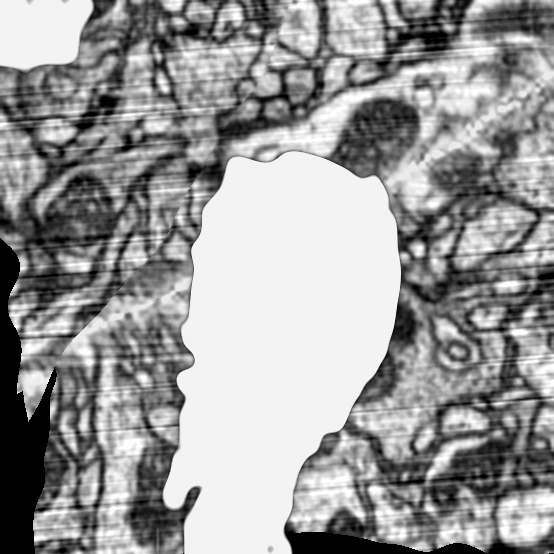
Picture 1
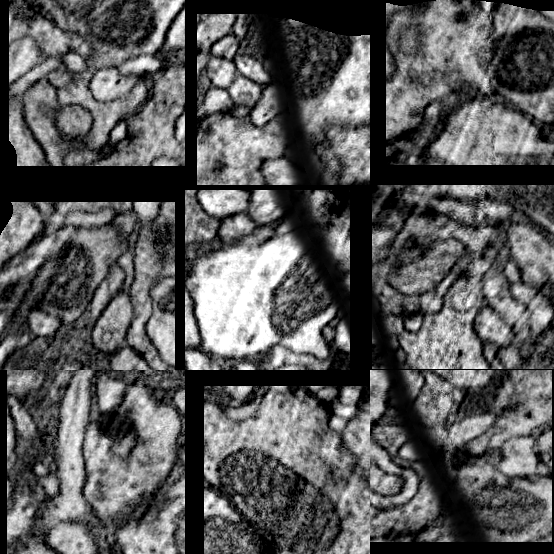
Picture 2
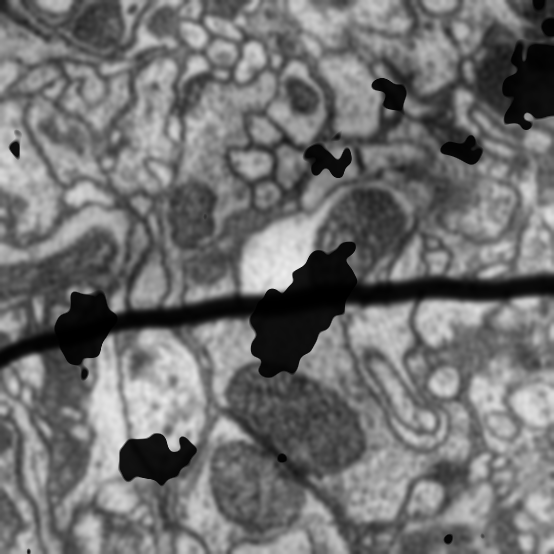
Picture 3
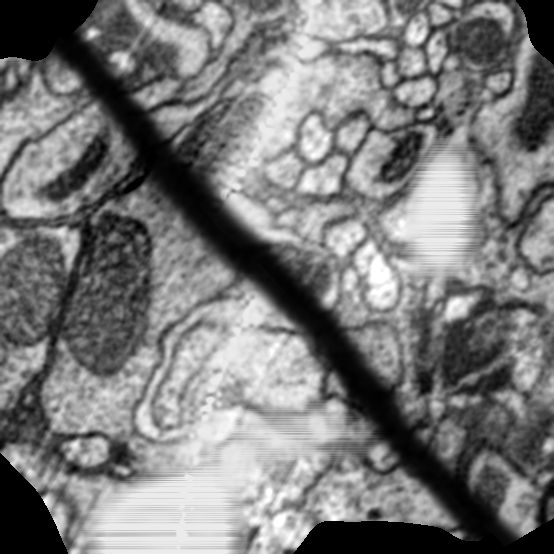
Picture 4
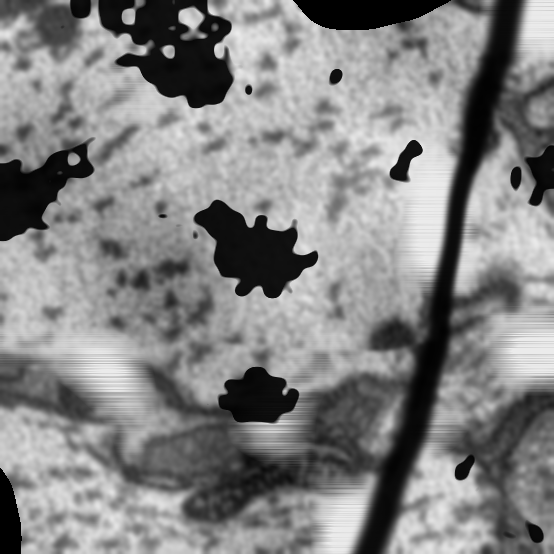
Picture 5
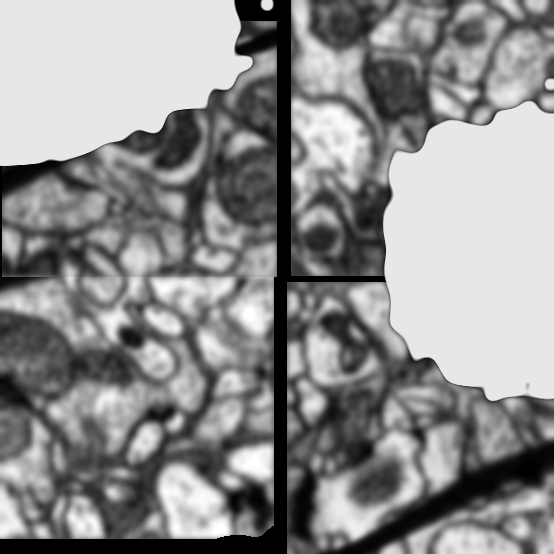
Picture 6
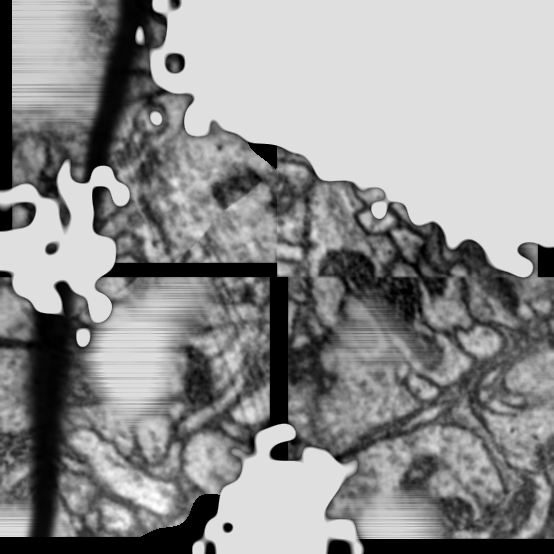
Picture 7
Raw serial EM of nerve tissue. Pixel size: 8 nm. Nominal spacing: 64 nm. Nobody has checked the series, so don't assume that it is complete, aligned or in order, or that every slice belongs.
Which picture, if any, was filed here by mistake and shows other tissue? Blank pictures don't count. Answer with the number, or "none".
5

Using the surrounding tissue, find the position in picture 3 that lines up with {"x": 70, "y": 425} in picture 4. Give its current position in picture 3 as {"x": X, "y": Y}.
{"x": 395, "y": 506}

